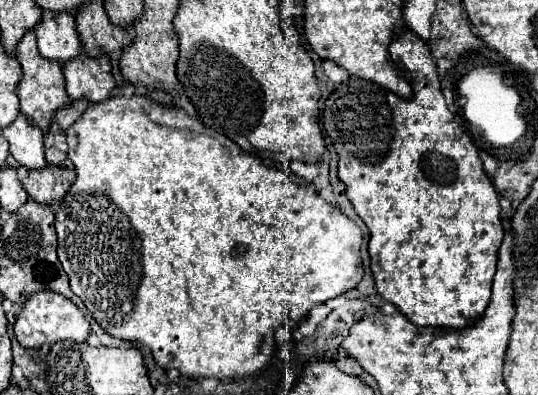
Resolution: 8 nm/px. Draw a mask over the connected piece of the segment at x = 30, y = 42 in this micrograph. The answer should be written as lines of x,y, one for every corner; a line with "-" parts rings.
29,30
23,40
19,42
17,46
17,60
23,68
23,78
17,86
17,96
21,100
21,112
31,120
35,122
43,132
49,130
49,124
51,124
51,118
57,110
69,106
69,96
65,92
65,76
61,72
61,64
55,64
55,62
47,62
39,50
37,50
37,44
35,44
35,32

